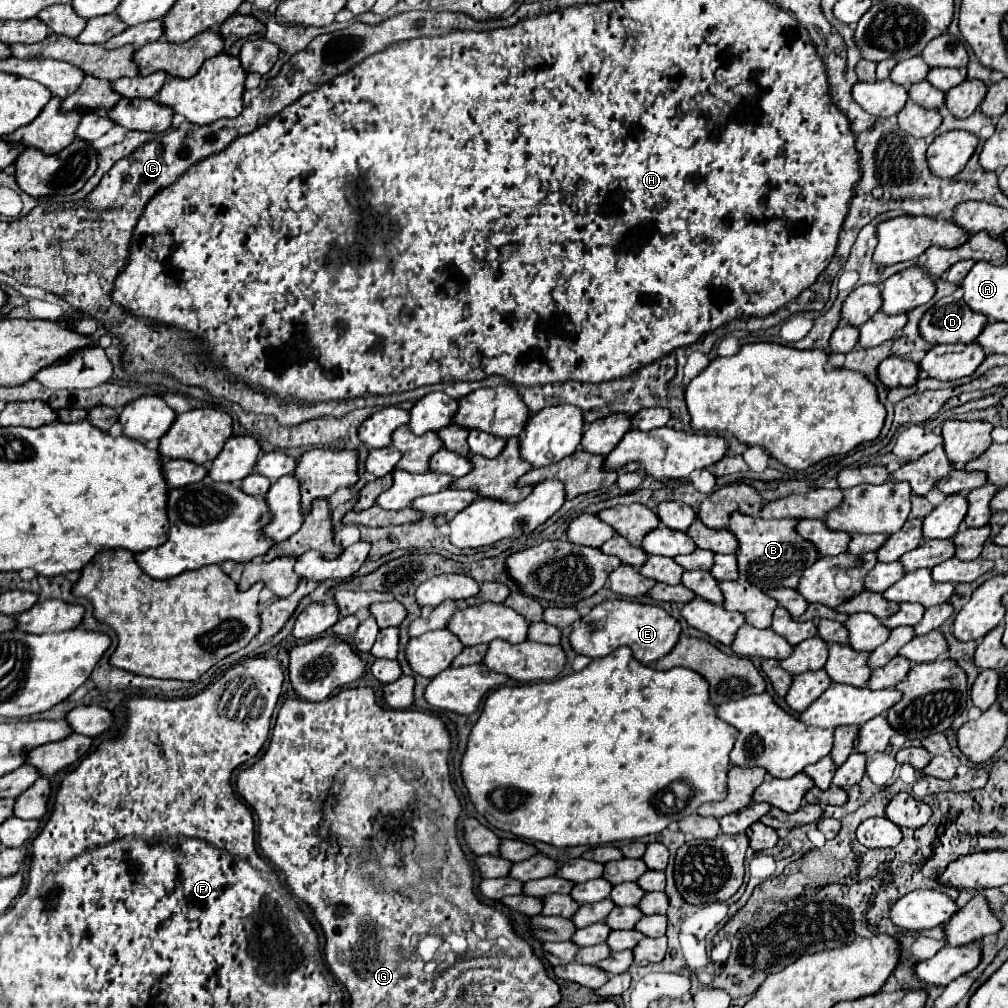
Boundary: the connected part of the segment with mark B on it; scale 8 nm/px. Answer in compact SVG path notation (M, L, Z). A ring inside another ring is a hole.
M735 513L729 519L727 529L737 537L737 565L739 565L739 581L753 583L759 589L773 589L773 587L789 587L795 589L803 571L817 561L817 549L805 541L795 531L795 519L753 519L743 513Z

